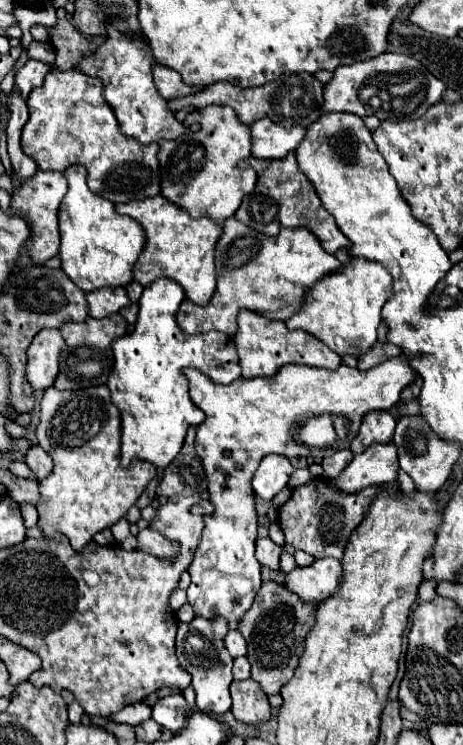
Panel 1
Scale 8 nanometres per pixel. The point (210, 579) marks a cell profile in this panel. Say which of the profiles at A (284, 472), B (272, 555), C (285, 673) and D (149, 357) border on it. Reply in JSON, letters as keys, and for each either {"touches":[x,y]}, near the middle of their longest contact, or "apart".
{"A":{"touches":[260,463]},"B":{"touches":[255,553]},"C":{"touches":[249,608]},"D":{"touches":[211,379]}}

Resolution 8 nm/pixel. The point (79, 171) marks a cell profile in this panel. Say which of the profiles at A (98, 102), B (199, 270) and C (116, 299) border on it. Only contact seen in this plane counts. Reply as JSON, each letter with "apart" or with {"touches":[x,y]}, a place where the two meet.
{"A":{"touches":[87,182]},"B":{"touches":[143,235]},"C":{"touches":[105,286]}}

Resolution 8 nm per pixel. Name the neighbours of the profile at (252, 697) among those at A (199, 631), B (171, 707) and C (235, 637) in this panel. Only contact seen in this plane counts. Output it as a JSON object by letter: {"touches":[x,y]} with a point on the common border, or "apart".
{"A":{"touches":[230,695]},"B":"apart","C":"apart"}

